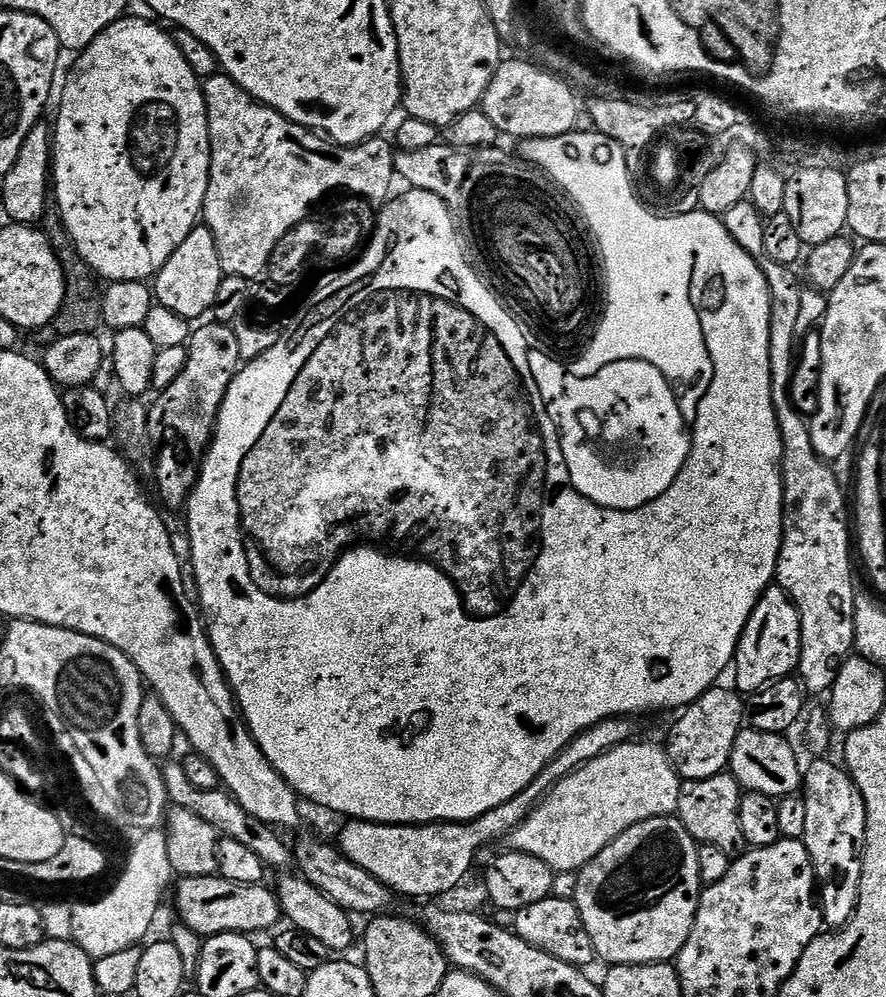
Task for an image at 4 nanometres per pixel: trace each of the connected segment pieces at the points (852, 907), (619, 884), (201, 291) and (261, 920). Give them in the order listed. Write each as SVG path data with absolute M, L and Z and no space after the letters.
M816 758L802 772L802 798L806 802L803 841L812 859L822 901L822 920L829 929L845 928L860 904L862 866L866 846L866 802L851 776L839 763Z
M655 816L630 826L606 850L602 850L578 873L576 905L586 922L586 931L602 961L613 964L659 964L675 961L679 956L700 905L700 871L698 841L682 826L679 816Z
M197 226L190 230L190 234L186 234L186 242L182 242L182 246L170 254L170 258L156 273L154 296L159 304L166 306L166 310L174 310L174 314L196 322L211 313L218 298L218 286L224 278L214 234L206 226Z
M219 874L202 878L186 876L179 883L175 885L179 923L197 932L201 938L217 936L223 932L257 934L263 928L272 928L276 923L281 923L280 900L275 891L271 887L264 888L263 883L239 884Z

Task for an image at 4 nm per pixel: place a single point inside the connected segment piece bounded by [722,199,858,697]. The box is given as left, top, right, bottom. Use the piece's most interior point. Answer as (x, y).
(815, 565)

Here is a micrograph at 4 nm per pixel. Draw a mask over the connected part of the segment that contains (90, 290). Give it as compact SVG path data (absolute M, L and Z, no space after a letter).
M50 184L46 190L45 209L40 223L40 229L50 242L55 252L55 257L62 266L65 282L65 296L63 306L59 313L46 326L35 331L39 347L45 348L58 342L61 338L68 338L73 334L95 333L102 324L101 298L103 296L97 274L90 265L78 254L77 247L66 230L64 219L61 214L61 207L58 203L58 194L55 185Z

